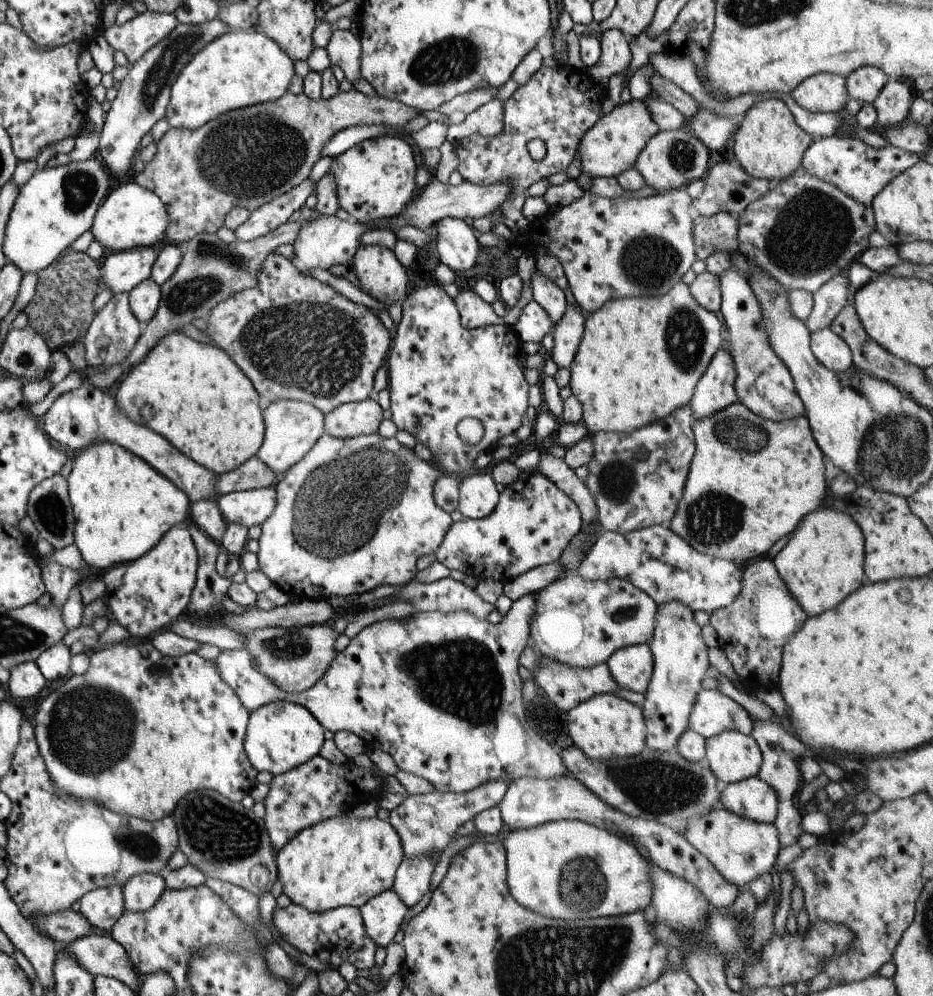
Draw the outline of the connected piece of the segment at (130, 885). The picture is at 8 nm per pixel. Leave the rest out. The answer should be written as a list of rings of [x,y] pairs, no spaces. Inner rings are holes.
[[[137,873],[130,876],[121,887],[124,910],[149,910],[165,888],[164,878],[160,875]]]

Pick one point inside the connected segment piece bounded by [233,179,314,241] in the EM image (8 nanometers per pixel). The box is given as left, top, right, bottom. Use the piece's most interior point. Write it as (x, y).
(267, 217)

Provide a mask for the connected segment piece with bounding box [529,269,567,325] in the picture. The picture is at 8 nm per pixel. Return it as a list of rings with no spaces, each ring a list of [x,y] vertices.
[[[534,270],[529,279],[532,300],[550,316],[554,325],[565,310],[567,302],[563,291],[549,278],[543,276],[538,270]]]

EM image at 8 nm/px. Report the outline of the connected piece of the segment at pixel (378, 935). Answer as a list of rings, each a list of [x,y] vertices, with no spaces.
[[[391,888],[372,896],[358,909],[365,934],[378,947],[385,948],[389,942],[398,938],[408,908]]]

